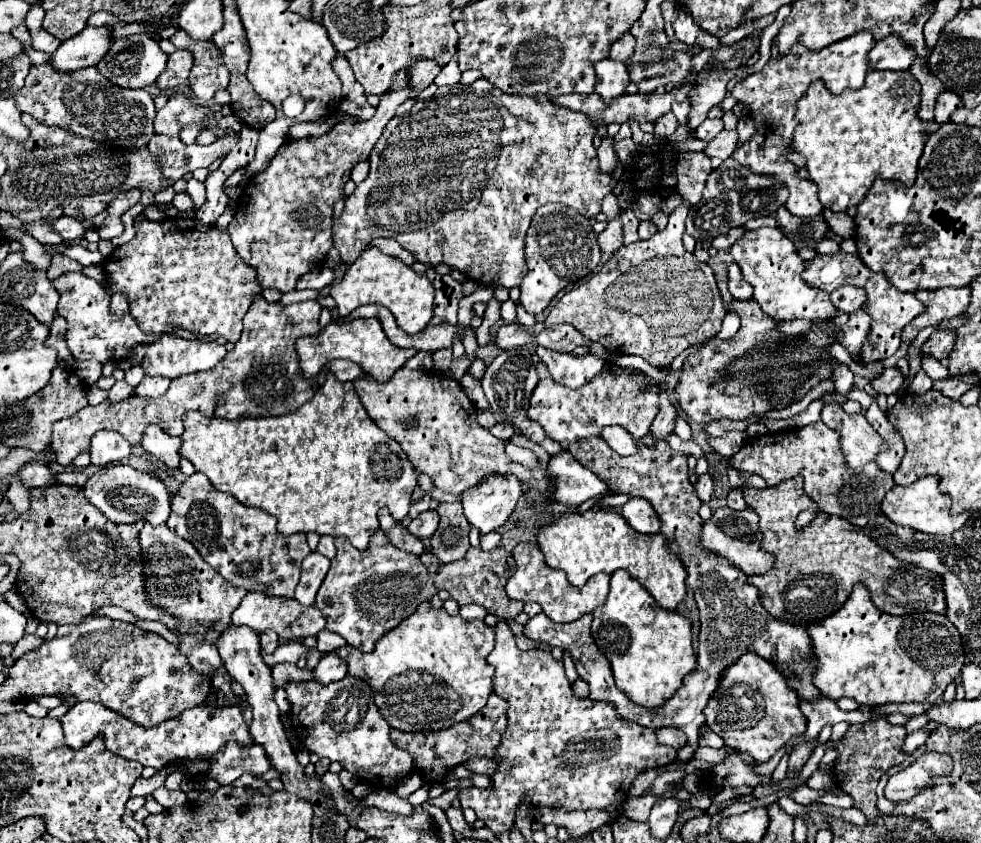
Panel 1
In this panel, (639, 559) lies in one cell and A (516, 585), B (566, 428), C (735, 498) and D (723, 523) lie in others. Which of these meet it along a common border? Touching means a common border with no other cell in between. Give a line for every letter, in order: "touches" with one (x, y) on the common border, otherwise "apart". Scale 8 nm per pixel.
A: touches (564, 571)
B: touches (677, 557)
C: apart
D: apart

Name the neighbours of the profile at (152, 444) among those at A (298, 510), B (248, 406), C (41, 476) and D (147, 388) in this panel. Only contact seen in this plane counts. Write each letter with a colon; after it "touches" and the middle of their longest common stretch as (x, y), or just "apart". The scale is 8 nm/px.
A: touches (179, 447)
B: touches (158, 426)
C: apart
D: apart

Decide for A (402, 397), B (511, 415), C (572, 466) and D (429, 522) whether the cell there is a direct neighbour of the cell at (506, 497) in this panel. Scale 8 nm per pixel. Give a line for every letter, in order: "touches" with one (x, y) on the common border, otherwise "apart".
A: touches (498, 474)
B: apart
C: apart
D: apart

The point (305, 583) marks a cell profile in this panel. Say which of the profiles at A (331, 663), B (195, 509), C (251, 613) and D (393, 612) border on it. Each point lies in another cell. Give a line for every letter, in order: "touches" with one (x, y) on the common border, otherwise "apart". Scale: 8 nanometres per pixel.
A: apart
B: touches (300, 574)
C: touches (302, 603)
D: touches (321, 582)

